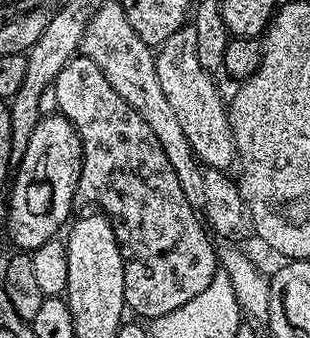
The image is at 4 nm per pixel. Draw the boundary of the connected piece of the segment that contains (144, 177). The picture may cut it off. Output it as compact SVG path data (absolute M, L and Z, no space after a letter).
M82 56L71 58L65 68L57 72L54 87L58 113L64 114L74 124L83 142L83 163L79 187L75 189L76 199L80 203L92 202L95 205L92 207L106 214L119 241L125 268L126 309L143 320L177 312L181 304L189 304L193 296L209 288L217 273L217 246L211 243L212 235L204 219L185 196L181 180L177 180L177 172L173 172L173 164L169 164L169 156L165 156L161 140L153 136L153 128L141 120L139 113L113 92L113 84L105 80L101 68L97 68L93 60Z

